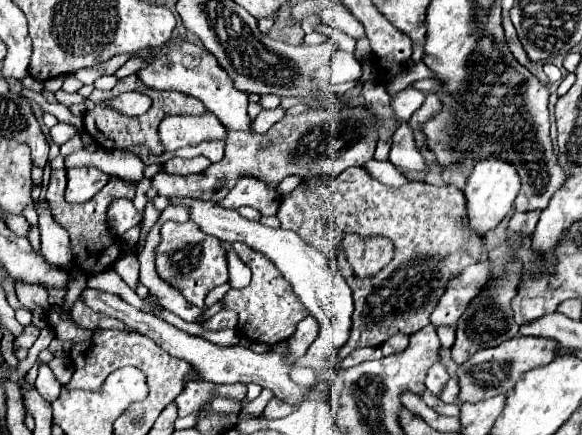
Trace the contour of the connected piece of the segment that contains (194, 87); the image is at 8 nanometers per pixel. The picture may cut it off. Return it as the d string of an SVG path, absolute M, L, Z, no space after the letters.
M178 39L174 47L170 47L170 51L164 49L142 49L138 53L126 53L126 55L118 55L102 65L84 69L74 73L76 79L80 79L84 85L92 85L98 77L102 75L112 75L116 69L120 69L130 57L140 57L146 61L144 67L138 69L138 79L150 87L150 89L158 89L158 91L180 91L186 95L192 95L196 99L200 99L204 103L204 107L208 111L212 111L224 127L228 129L240 129L240 131L248 131L250 133L250 119L246 113L248 107L248 95L234 89L234 83L230 81L230 77L226 77L224 69L218 65L218 61L214 61L214 57L210 57L210 53L206 53L202 47L196 47L194 43L186 41L186 39Z

